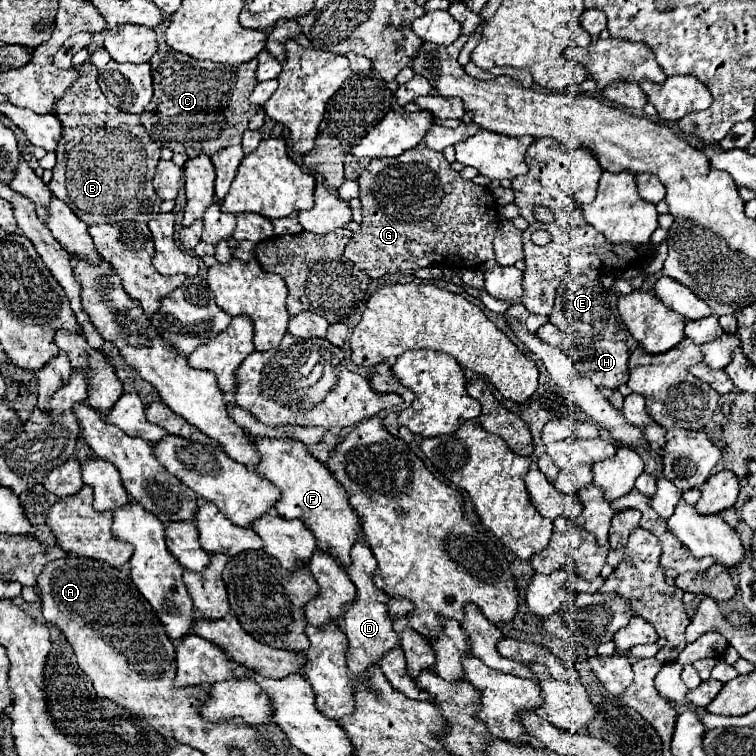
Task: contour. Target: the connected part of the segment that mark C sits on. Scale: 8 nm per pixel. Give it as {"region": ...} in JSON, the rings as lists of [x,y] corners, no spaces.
{"region":[[[158,50],[150,60],[154,96],[140,116],[146,132],[160,148],[170,148],[190,158],[200,154],[214,156],[222,148],[240,144],[248,120],[258,112],[248,102],[256,86],[256,66],[258,60],[254,58],[230,70],[220,70],[212,62],[200,62],[182,52]]]}

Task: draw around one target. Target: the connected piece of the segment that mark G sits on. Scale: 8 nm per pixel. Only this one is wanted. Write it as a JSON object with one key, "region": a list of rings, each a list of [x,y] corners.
{"region":[[[416,146],[396,158],[370,160],[360,174],[358,184],[364,218],[360,222],[360,230],[356,230],[346,244],[346,258],[352,260],[356,268],[364,268],[370,278],[382,278],[396,272],[414,272],[428,266],[478,268],[482,262],[494,258],[492,240],[498,230],[494,198],[486,188],[474,184],[472,180],[464,180],[442,152]]]}

